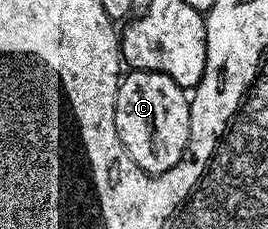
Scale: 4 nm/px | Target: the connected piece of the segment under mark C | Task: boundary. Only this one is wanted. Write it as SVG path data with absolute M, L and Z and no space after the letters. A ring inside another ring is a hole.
M129 70L120 79L114 106L115 129L131 159L139 168L143 168L143 172L162 174L179 164L179 160L185 154L185 149L189 147L189 133L191 132L189 100L190 95L182 90L179 84L175 84L171 76L163 76L163 72Z

